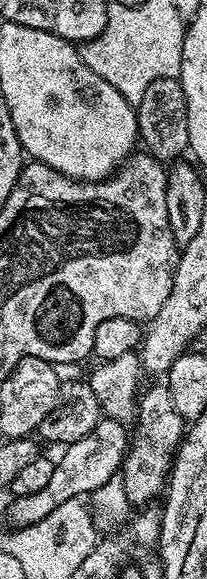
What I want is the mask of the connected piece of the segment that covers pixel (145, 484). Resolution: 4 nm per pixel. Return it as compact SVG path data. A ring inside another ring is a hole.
M168 384L153 385L149 390L142 392L139 397L138 415L135 425L135 434L132 436L128 453L125 454L125 463L119 470L119 476L126 489L130 506L145 507L160 498L166 492L169 480L169 470L179 446L178 438L173 437L145 437L149 432L165 433L174 429L178 435L184 434L186 422L182 421L179 411L175 411L175 403L171 403L171 391Z

